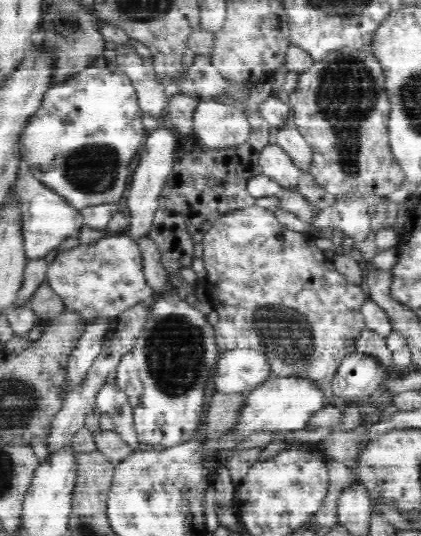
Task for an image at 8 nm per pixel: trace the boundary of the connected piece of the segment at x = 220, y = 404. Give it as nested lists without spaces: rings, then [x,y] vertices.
[[[215,392],[204,411],[203,428],[211,439],[218,439],[237,425],[241,409],[245,405],[246,393]]]

